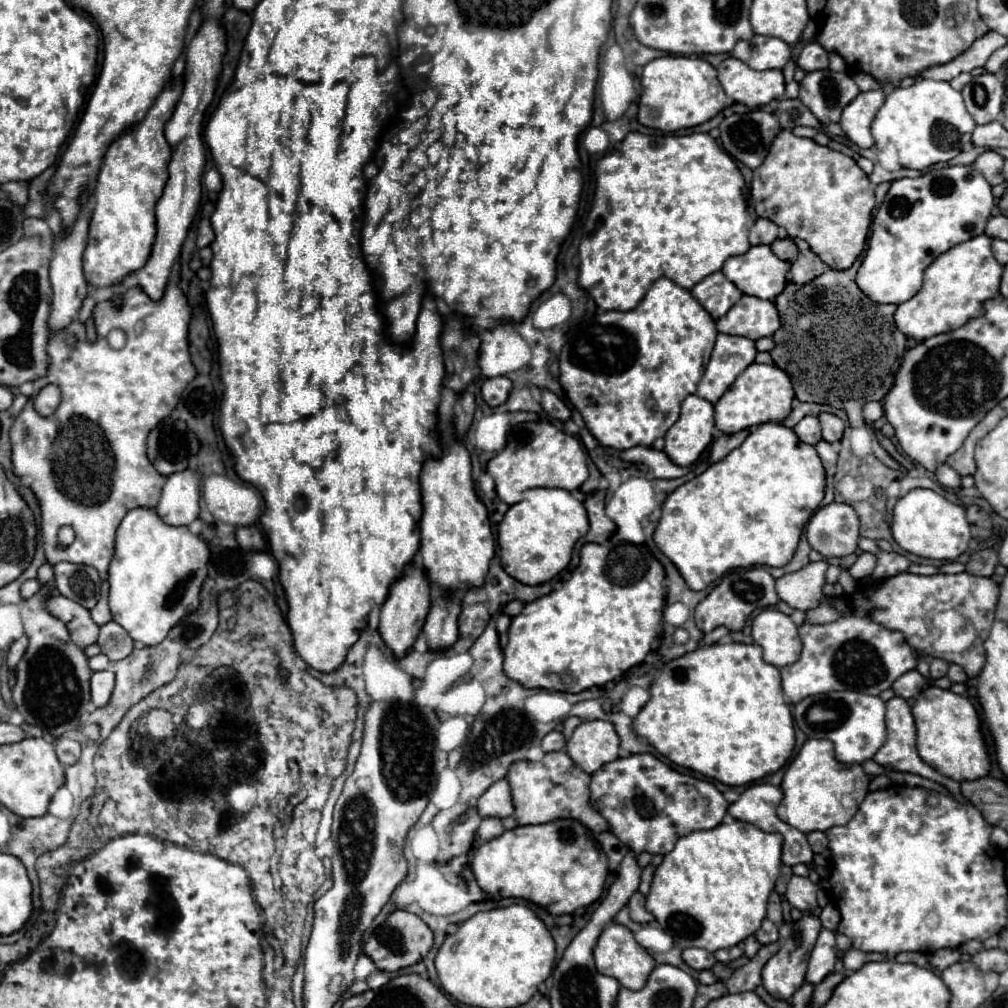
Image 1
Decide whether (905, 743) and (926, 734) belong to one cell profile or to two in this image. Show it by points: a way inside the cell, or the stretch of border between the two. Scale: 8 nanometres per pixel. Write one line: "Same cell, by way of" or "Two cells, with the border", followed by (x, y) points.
Two cells, with the border (912, 708), (912, 715), (916, 726), (916, 747), (921, 760), (937, 770), (939, 774), (949, 778)

